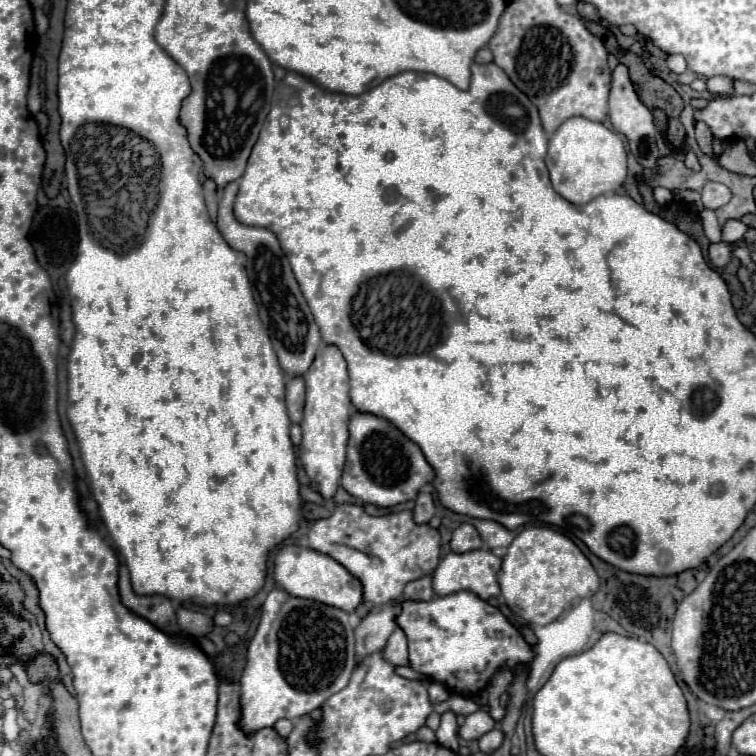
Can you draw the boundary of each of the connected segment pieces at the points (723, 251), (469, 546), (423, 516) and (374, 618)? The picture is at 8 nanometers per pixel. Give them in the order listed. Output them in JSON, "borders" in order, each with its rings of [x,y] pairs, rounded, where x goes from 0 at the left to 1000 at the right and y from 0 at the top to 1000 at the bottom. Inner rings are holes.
{"borders":[[[[960,320],[942,323],[939,331],[937,331],[937,339],[939,339],[944,352],[960,352],[963,344],[966,344],[966,331],[968,331],[968,325],[960,323]]],[[[608,693],[595,714],[595,725],[598,730],[622,730],[622,728],[632,728],[638,725],[638,712],[632,706],[632,701],[624,693]]],[[[556,651],[550,659],[550,672],[548,672],[548,690],[550,693],[563,693],[569,690],[569,685],[574,683],[577,669],[574,669],[574,659],[569,651]]],[[[516,796],[508,804],[495,804],[489,812],[484,812],[468,839],[471,839],[471,878],[479,878],[479,870],[503,862],[513,847],[513,841],[521,836],[524,823],[521,815],[529,812],[529,804]]]]}

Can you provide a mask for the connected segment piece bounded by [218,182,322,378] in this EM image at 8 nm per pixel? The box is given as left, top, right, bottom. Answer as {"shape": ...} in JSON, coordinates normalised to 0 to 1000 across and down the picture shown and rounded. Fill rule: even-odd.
{"shape":[[[304,241],[302,246],[296,246],[296,251],[291,257],[291,272],[288,272],[288,302],[296,312],[296,317],[302,320],[302,325],[315,333],[323,333],[328,341],[325,360],[328,360],[328,368],[333,376],[336,397],[344,410],[344,423],[349,426],[349,431],[357,442],[357,450],[368,468],[373,489],[384,500],[402,495],[410,487],[410,481],[426,455],[423,437],[410,415],[410,407],[394,381],[394,373],[384,357],[381,341],[373,336],[373,328],[368,323],[368,315],[362,312],[362,307],[357,307],[354,302],[317,296],[310,288],[307,270],[310,270],[312,257],[315,257],[315,241]]]}

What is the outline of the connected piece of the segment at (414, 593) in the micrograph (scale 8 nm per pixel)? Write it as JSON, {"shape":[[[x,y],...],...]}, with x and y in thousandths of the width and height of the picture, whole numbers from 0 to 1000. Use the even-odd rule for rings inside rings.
{"shape":[[[558,762],[548,770],[540,770],[537,772],[537,780],[534,780],[534,791],[537,794],[571,794],[574,791],[574,780],[571,780],[571,762]]]}

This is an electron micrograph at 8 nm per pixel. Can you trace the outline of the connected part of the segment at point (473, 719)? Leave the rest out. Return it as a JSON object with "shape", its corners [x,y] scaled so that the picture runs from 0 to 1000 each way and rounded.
{"shape":[[[635,939],[635,942],[622,944],[616,950],[614,960],[608,960],[606,968],[608,968],[608,974],[614,979],[632,979],[638,971],[648,968],[653,960],[656,960],[656,955],[651,952],[651,947],[646,942],[640,942],[640,939]]]}

